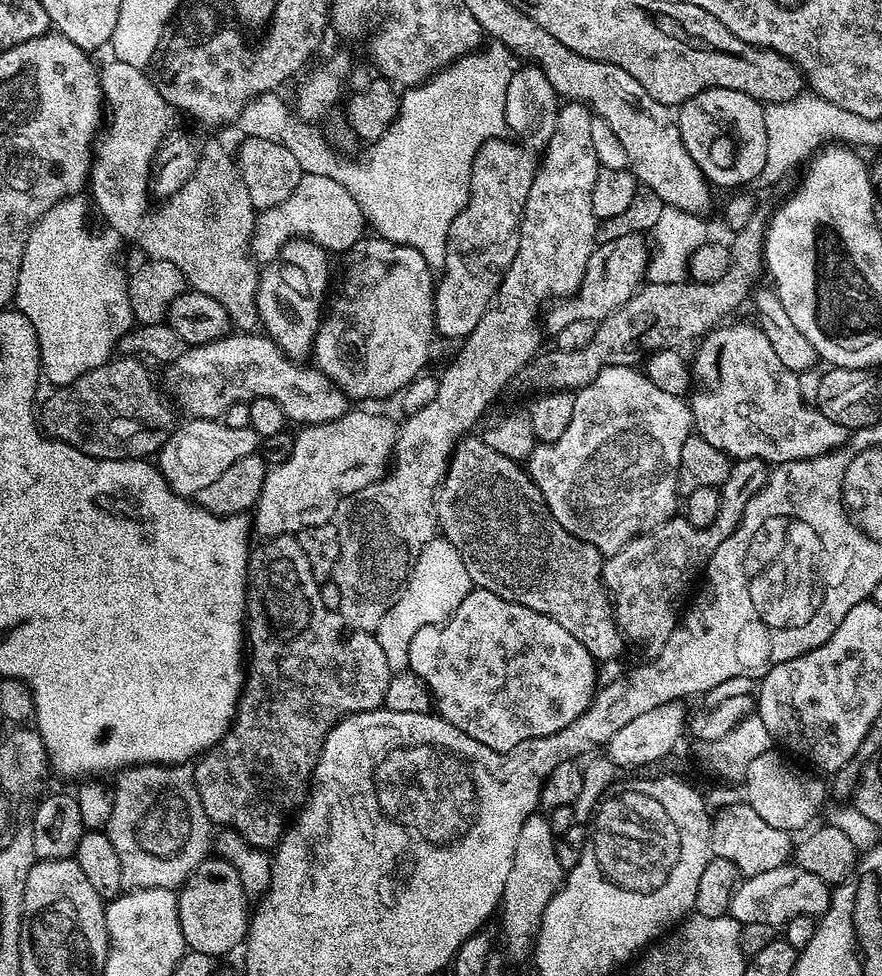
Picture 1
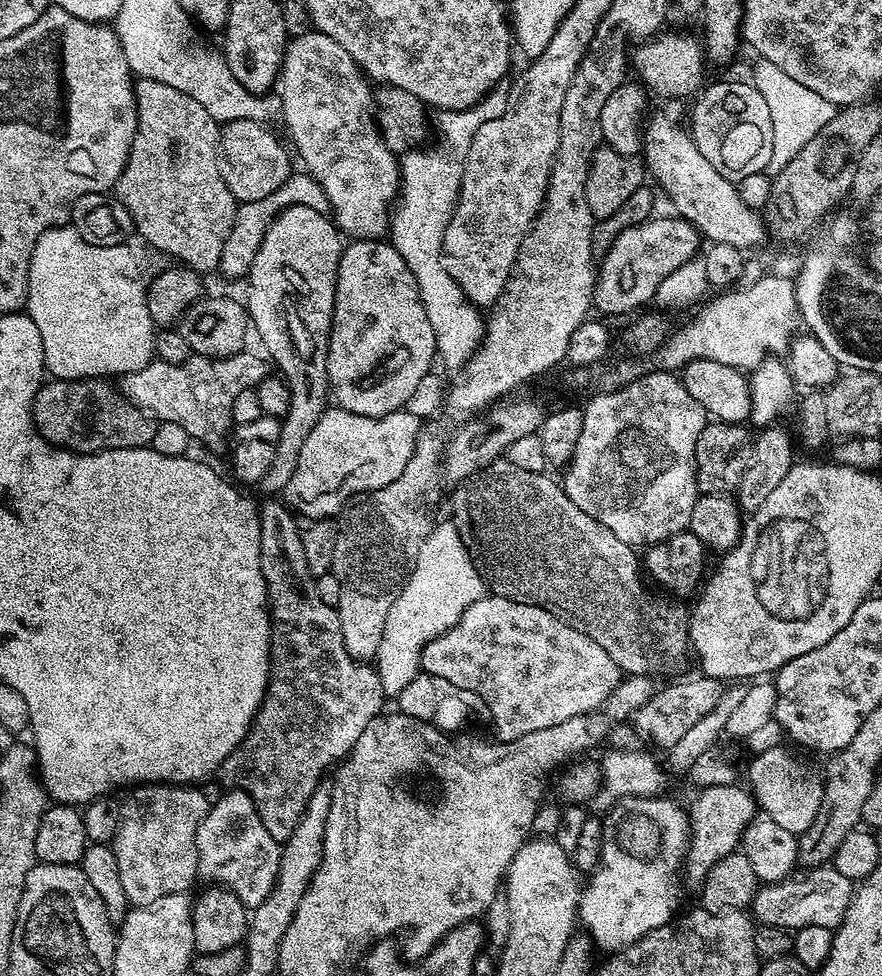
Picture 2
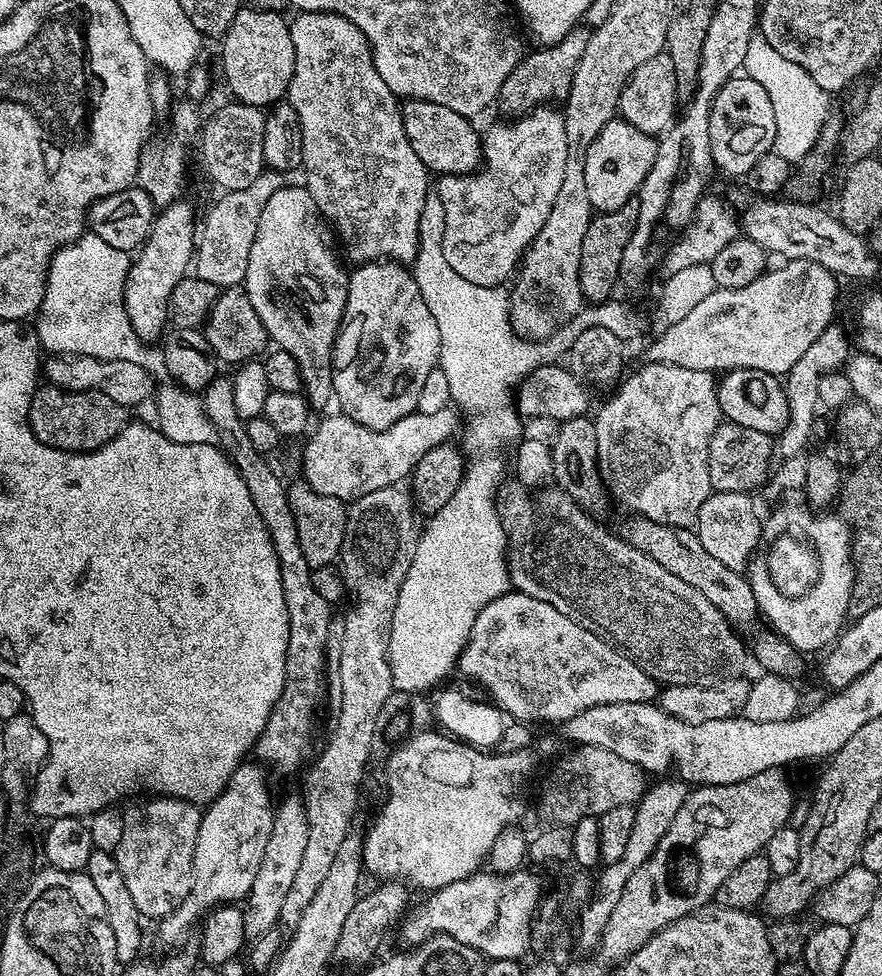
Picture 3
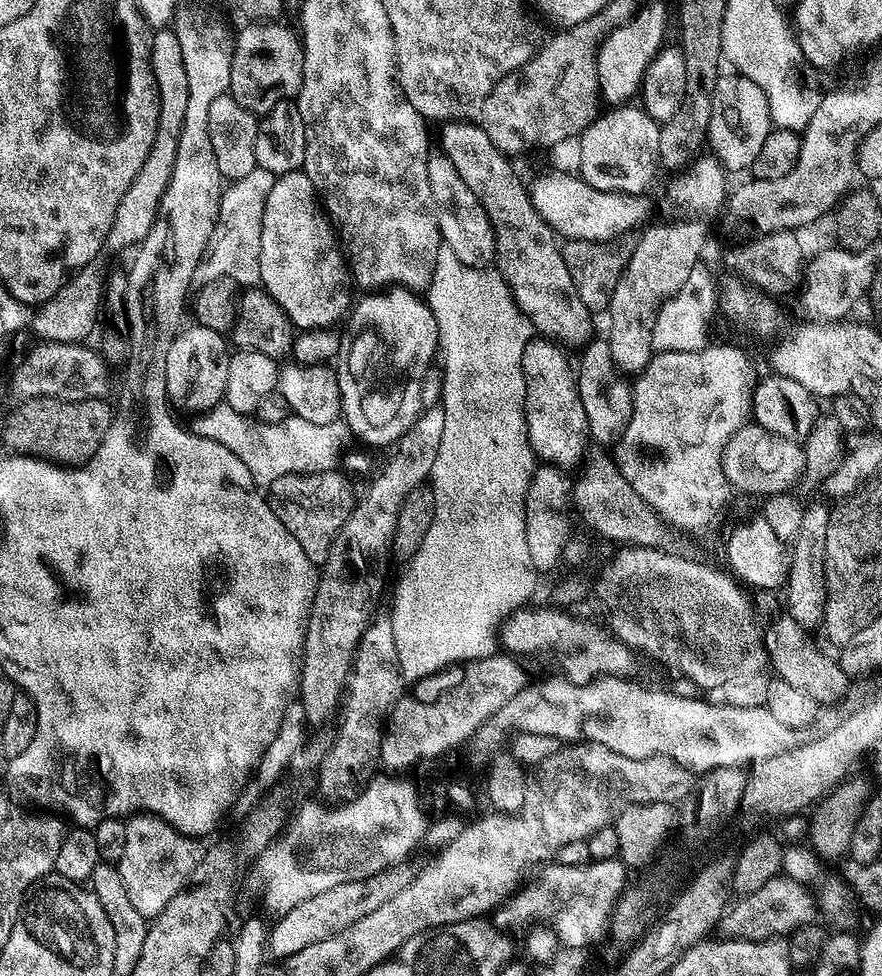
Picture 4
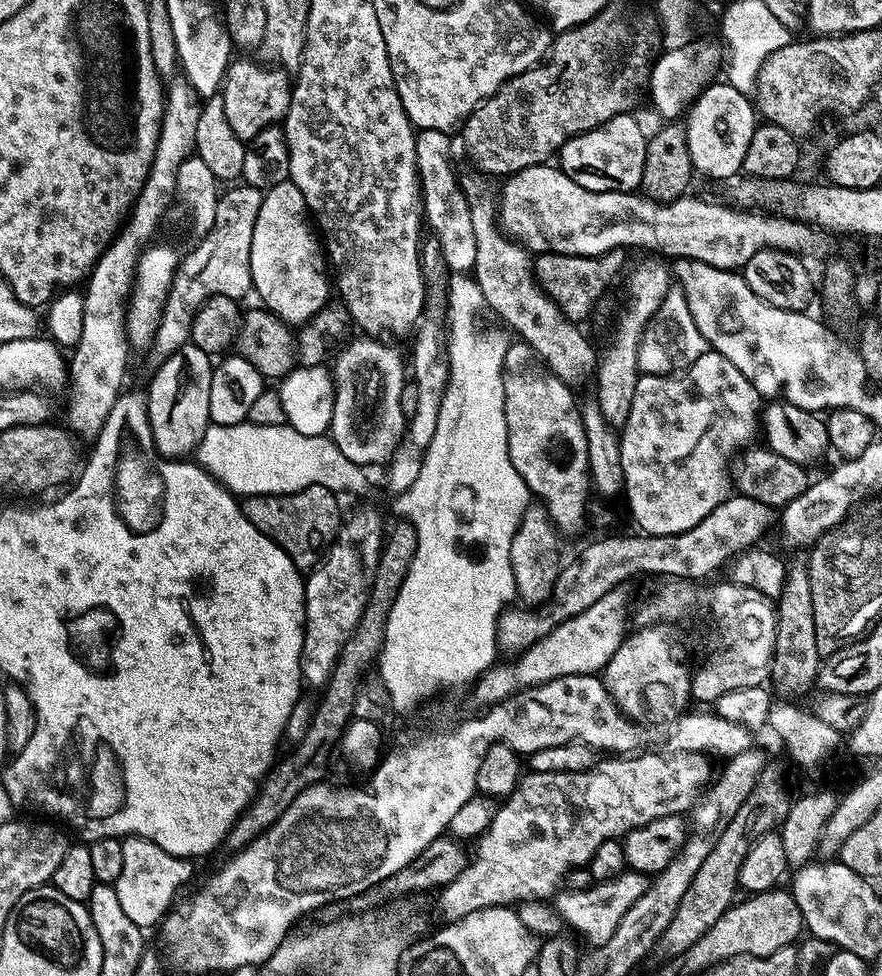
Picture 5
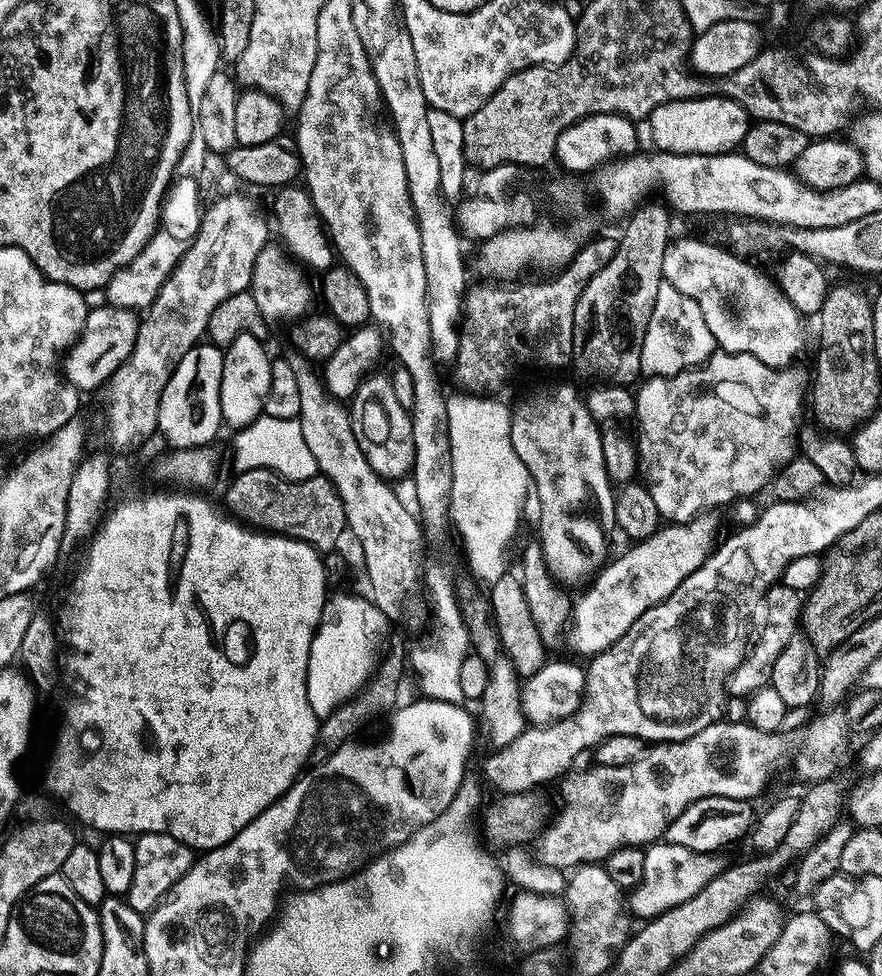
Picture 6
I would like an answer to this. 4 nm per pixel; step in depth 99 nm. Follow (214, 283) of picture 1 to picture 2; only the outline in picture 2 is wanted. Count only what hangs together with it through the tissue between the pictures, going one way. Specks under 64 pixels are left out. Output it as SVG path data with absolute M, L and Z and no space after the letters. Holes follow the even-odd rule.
M137 79L136 133L130 154L114 187L114 195L132 216L135 235L140 235L152 248L173 256L183 267L201 274L216 272L220 267L222 246L234 224L238 202L224 181L220 155L221 125L206 114L202 102L194 102L190 94L174 90L163 82Z

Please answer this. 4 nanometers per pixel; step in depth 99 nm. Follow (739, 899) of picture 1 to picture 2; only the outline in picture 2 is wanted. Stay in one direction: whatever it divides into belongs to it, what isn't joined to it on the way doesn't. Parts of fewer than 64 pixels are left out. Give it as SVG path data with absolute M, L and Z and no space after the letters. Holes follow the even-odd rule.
M812 866L797 871L787 880L763 885L753 898L750 908L756 911L757 921L760 919L772 928L795 930L806 926L826 926L835 930L844 921L853 895L854 882L846 878L846 874L838 874L838 870L831 866Z

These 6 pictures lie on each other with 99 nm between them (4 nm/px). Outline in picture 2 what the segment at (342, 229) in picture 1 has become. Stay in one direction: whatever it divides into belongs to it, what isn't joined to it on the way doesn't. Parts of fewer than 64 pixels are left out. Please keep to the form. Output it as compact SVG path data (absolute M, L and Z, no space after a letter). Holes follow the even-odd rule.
M307 174L288 176L286 182L282 182L282 186L278 186L278 190L266 194L266 198L258 198L256 202L246 202L237 207L234 224L222 246L219 271L225 272L228 276L247 277L250 266L254 262L254 254L258 254L258 246L262 246L262 238L266 234L270 222L279 212L290 206L310 206L310 210L318 210L323 213L329 211L328 199L317 180Z

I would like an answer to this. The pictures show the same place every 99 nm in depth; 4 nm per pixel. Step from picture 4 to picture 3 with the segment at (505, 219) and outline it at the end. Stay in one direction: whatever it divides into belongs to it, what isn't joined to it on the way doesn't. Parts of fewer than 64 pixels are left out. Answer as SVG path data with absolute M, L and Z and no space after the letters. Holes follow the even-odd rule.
M425 100L403 101L400 117L402 126L406 130L406 138L410 146L414 146L414 154L422 158L422 162L428 167L429 173L440 176L467 176L481 167L484 158L484 144L482 136L476 133L476 128L469 117L462 114L454 114L454 110L449 110L447 106L438 106L438 102L426 102Z

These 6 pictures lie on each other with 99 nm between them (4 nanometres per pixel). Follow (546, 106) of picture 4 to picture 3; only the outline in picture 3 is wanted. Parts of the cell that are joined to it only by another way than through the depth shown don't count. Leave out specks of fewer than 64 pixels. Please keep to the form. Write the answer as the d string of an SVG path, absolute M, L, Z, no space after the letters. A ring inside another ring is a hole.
M577 26L573 28L570 34L566 34L566 38L562 38L562 42L558 42L549 48L540 46L521 59L519 66L515 68L510 74L510 78L506 78L506 82L502 82L502 90L498 97L499 107L504 107L506 111L512 115L512 118L519 118L526 112L531 112L533 108L539 108L547 105L549 102L556 102L552 100L563 101L567 97L572 79L574 78L574 70L578 70L578 62L582 58L582 50L586 50L586 42L590 35L589 29L584 26Z

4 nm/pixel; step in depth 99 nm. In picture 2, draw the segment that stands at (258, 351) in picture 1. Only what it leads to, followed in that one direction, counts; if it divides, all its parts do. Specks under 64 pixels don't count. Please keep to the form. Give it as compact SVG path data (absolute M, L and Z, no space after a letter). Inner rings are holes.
M250 350L240 351L230 357L192 354L180 364L156 358L151 364L119 377L118 387L131 404L157 421L177 424L186 435L212 448L220 448L234 428L234 398L238 398L242 390L255 389L256 384L269 375L269 361L263 355L260 356L255 356Z

